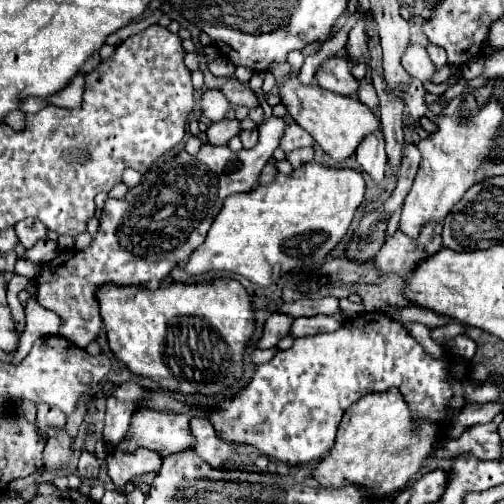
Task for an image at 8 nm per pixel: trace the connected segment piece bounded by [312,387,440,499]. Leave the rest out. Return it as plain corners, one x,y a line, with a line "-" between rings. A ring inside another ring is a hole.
396,387
384,393
364,395
364,399
356,401
344,413
338,425
336,443
314,467
312,477
320,487
340,489
342,481
346,481
356,487
360,485
374,499
384,499
406,487
410,477
422,467
422,461
440,445
438,435
436,423
420,421
420,427
412,423
410,409

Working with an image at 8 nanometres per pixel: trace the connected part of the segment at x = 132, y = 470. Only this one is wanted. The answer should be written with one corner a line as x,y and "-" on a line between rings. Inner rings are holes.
138,449
134,453
114,451
106,457
106,463
108,463
108,473
114,479
114,483
126,485
128,481
144,473
158,471
158,467
162,465
162,459
148,449

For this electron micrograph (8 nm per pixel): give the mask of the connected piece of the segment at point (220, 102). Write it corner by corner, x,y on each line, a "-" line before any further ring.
208,89
202,93
200,99
200,111
210,119
210,121
222,121
230,109
230,101
218,91
218,89

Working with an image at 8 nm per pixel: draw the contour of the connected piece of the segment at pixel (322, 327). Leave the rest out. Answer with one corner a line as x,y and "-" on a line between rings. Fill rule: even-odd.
314,315
314,317
298,317
294,319
292,327
290,327
290,335
294,339
298,337
308,337
308,335
316,335
322,331
334,331
338,329
340,323
334,321
330,315

